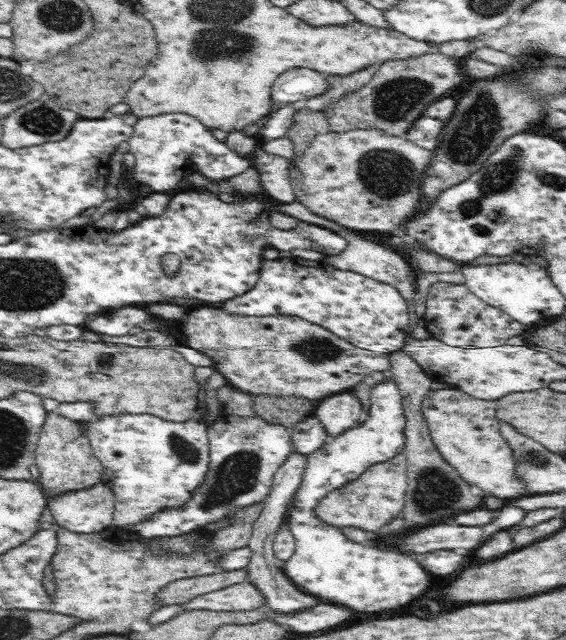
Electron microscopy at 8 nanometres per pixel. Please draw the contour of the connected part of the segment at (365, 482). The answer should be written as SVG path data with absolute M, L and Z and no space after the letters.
M401 453L385 463L367 469L354 481L346 482L341 488L327 493L319 502L315 515L331 525L355 527L369 534L376 533L403 510L408 487L407 466L405 455Z

